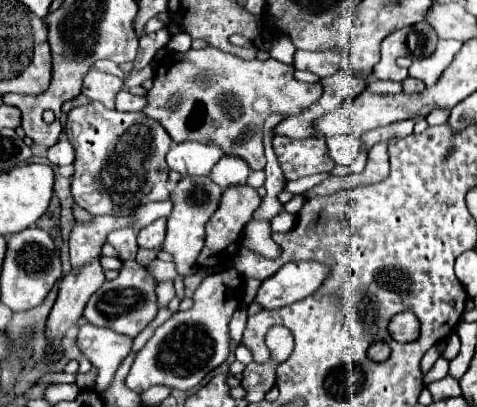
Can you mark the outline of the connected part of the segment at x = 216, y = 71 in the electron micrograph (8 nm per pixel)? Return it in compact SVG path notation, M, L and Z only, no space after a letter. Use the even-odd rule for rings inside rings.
M207 46L203 50L189 50L187 54L167 54L157 70L155 70L155 82L153 88L147 92L145 108L143 112L161 122L161 126L167 130L173 142L201 142L201 144L217 144L225 156L237 156L243 158L251 170L263 170L265 168L265 156L263 156L263 126L265 120L271 114L283 114L297 116L305 110L309 110L323 94L321 82L299 82L293 76L295 68L289 64L283 64L279 60L241 60L233 54L227 54L223 50L217 50L213 46Z

